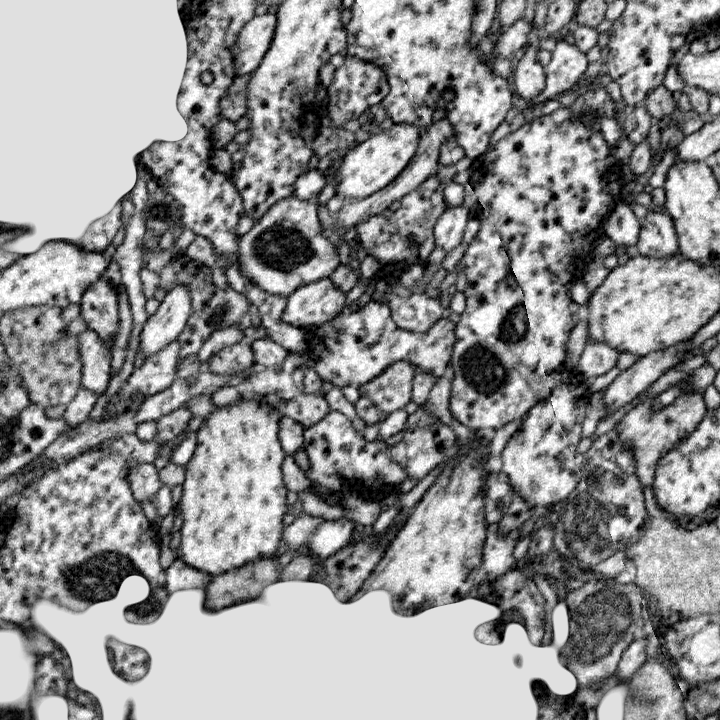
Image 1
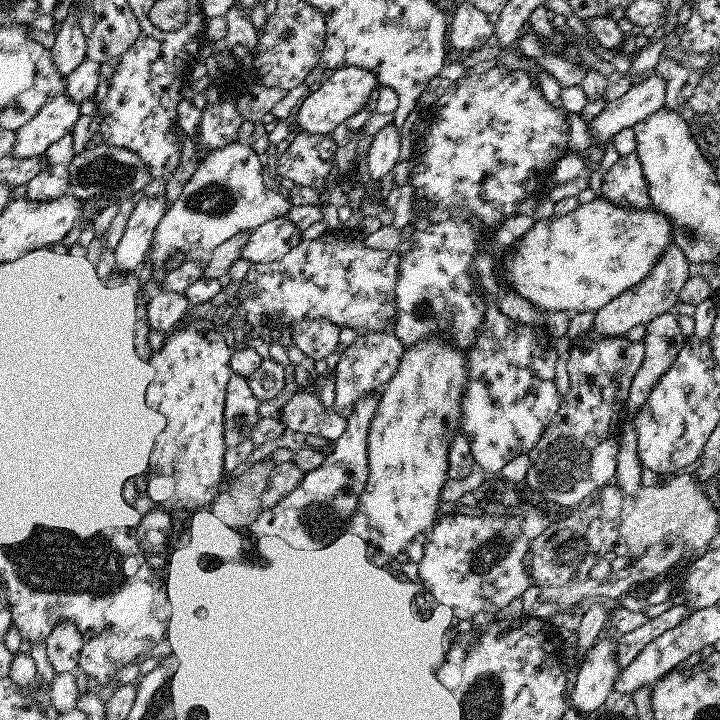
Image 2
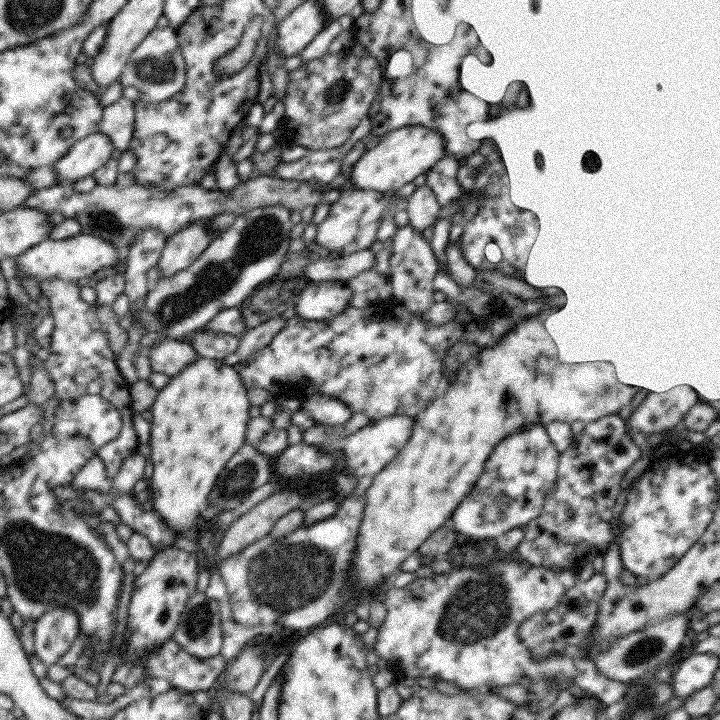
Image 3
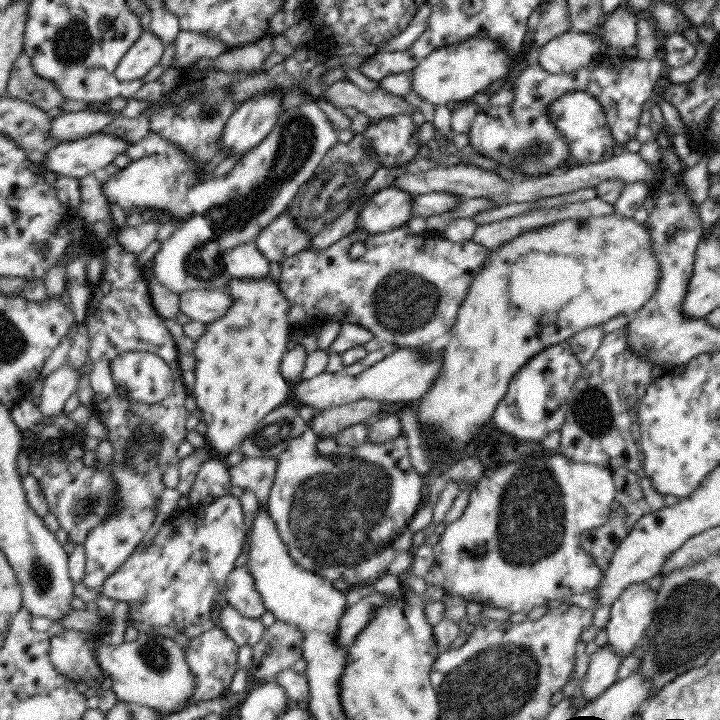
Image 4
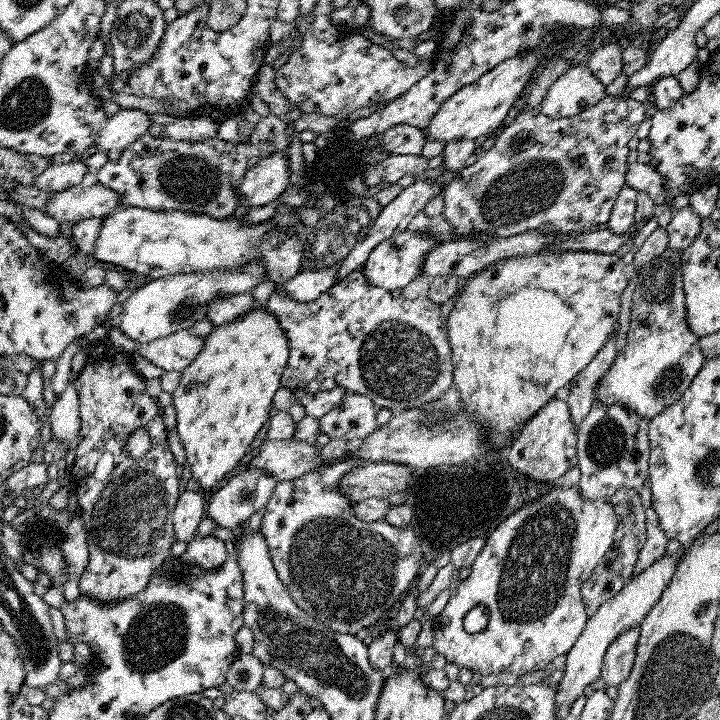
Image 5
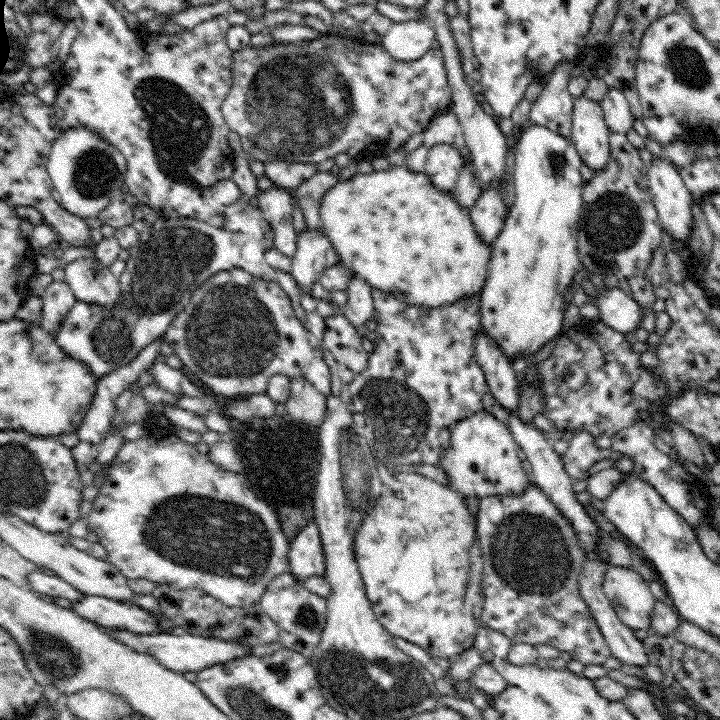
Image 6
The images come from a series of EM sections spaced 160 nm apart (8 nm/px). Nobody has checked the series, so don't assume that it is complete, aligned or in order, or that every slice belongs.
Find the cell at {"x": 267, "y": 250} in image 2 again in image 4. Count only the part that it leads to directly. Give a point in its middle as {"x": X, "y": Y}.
{"x": 386, "y": 211}

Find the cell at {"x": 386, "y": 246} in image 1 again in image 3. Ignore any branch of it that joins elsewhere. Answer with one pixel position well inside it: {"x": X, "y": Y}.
{"x": 351, "y": 227}

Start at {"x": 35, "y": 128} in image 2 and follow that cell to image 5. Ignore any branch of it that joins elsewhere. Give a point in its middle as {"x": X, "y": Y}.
{"x": 131, "y": 125}

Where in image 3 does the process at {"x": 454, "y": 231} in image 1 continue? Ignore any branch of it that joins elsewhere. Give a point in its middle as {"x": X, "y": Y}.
{"x": 424, "y": 207}

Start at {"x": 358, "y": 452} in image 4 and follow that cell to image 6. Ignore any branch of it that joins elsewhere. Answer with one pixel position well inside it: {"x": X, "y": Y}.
{"x": 239, "y": 328}

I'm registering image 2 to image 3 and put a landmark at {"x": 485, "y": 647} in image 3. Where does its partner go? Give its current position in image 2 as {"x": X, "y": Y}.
{"x": 522, "y": 568}

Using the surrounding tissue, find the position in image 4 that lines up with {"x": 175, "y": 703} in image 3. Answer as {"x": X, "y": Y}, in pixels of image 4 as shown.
{"x": 217, "y": 647}

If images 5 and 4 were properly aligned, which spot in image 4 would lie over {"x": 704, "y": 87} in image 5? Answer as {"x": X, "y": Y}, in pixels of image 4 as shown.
{"x": 710, "y": 59}

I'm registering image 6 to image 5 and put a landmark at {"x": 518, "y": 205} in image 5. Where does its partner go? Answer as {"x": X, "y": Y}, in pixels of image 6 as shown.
{"x": 516, "y": 551}

